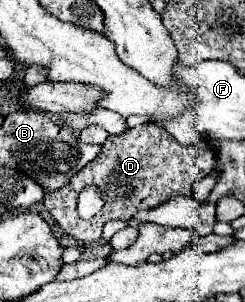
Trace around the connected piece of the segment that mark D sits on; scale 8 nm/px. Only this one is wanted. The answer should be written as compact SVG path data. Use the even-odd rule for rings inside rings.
M144 124L126 130L122 136L108 136L102 144L102 152L88 162L78 174L74 174L68 186L56 192L48 192L44 206L60 224L60 228L82 244L98 242L102 238L102 226L110 220L132 220L140 210L150 210L174 196L192 196L194 182L206 178L214 166L214 148L204 146L178 146L178 142L158 124ZM86 186L96 186L104 200L102 210L92 220L82 220L76 210L78 194Z

